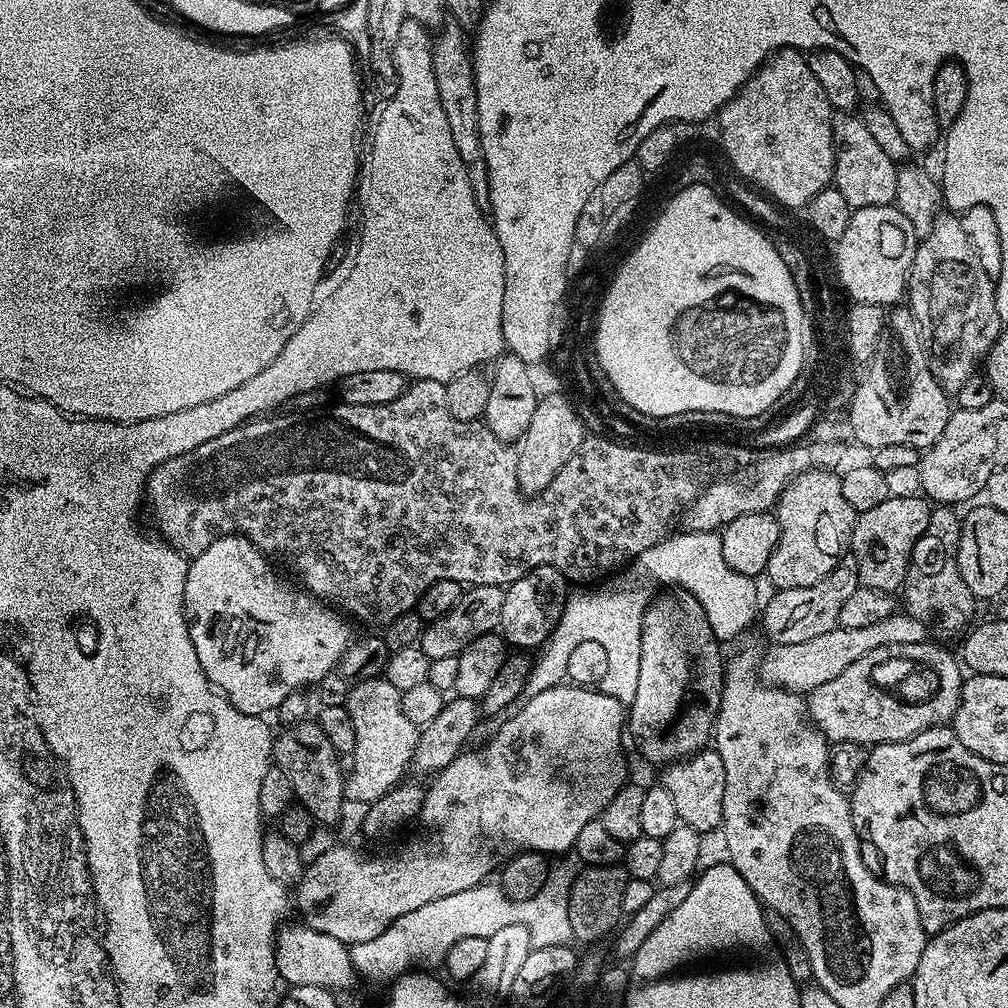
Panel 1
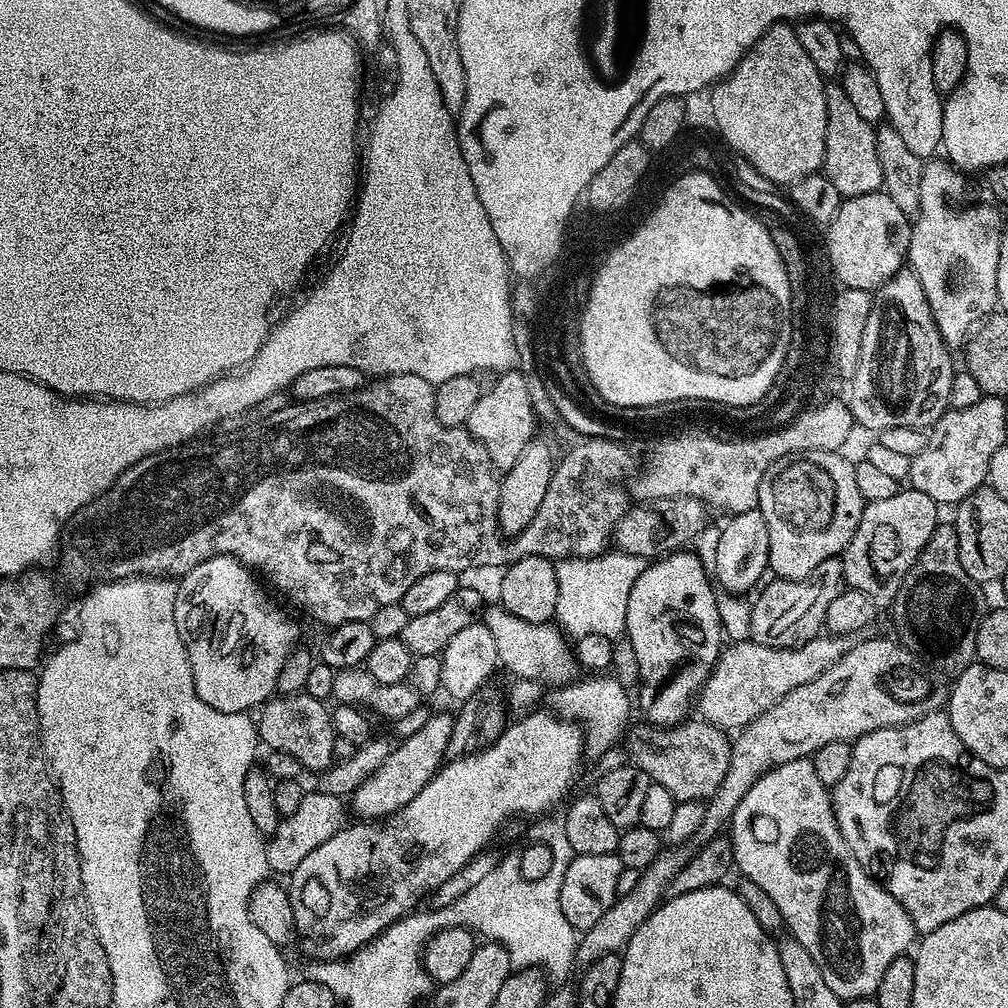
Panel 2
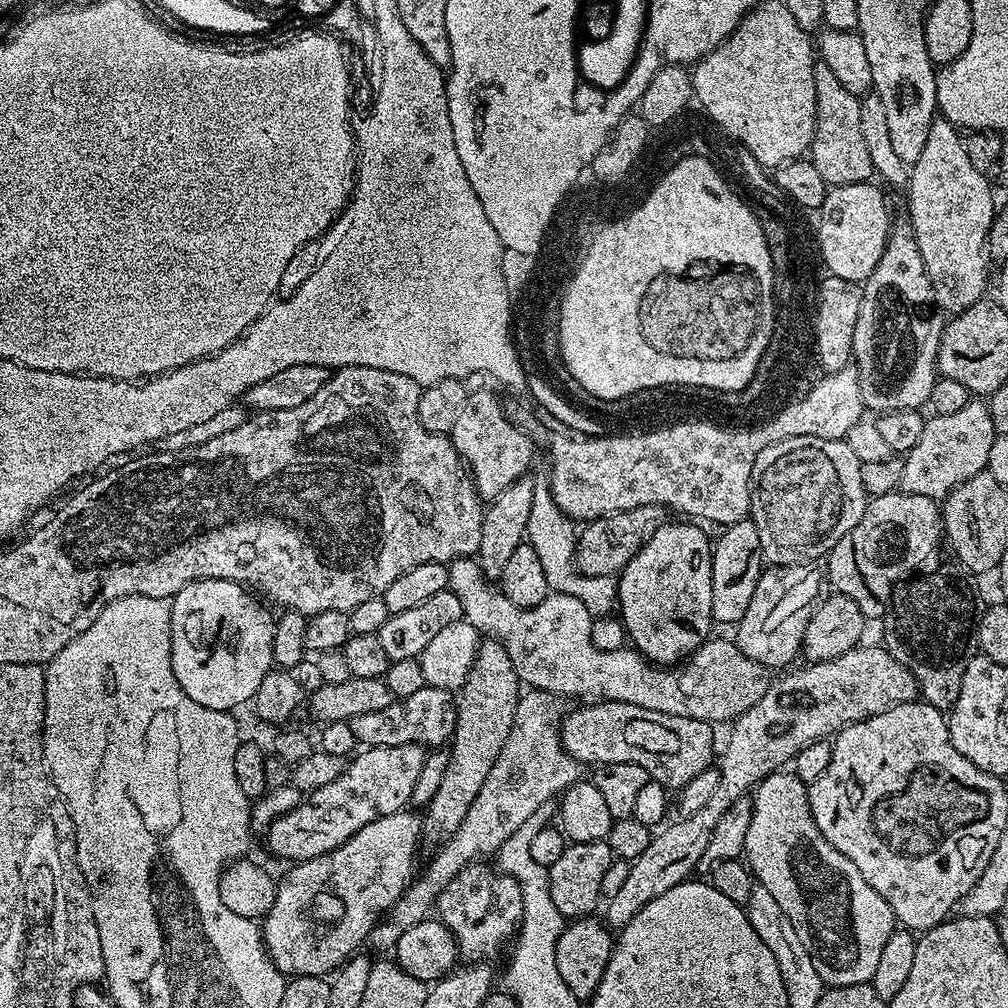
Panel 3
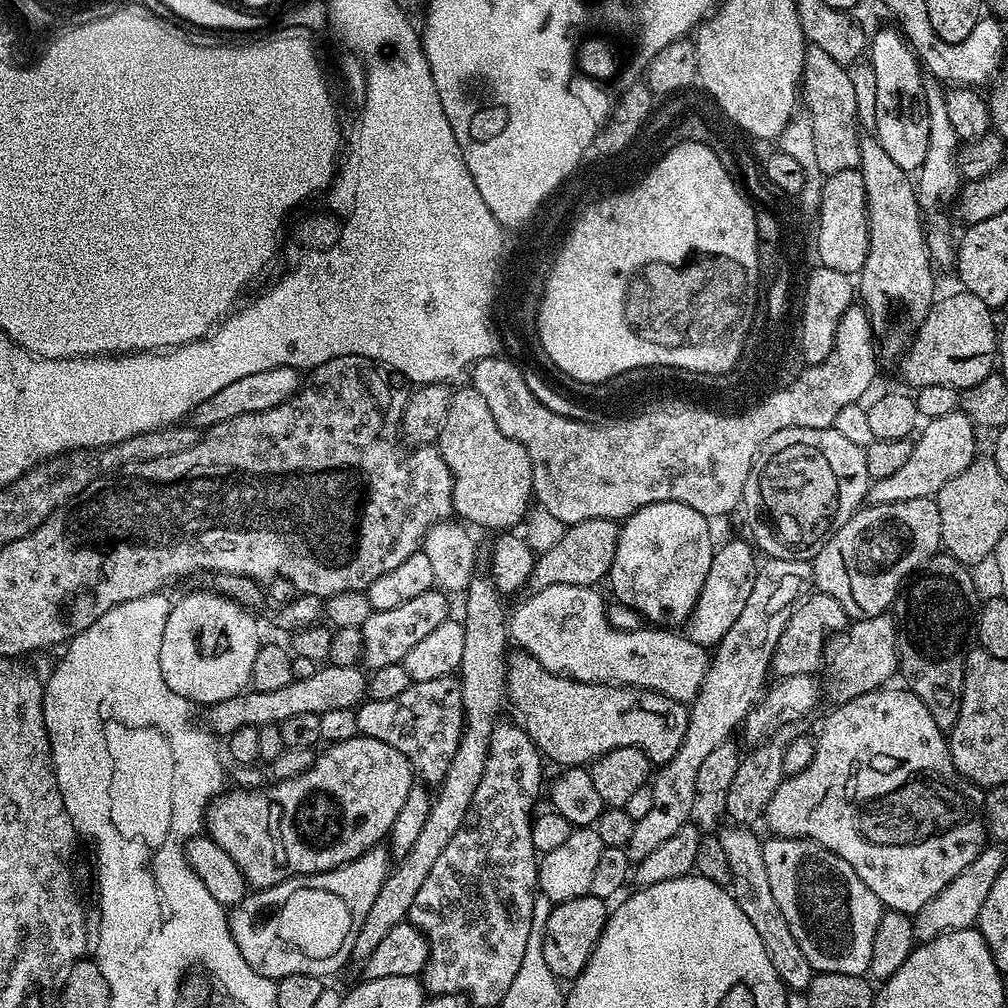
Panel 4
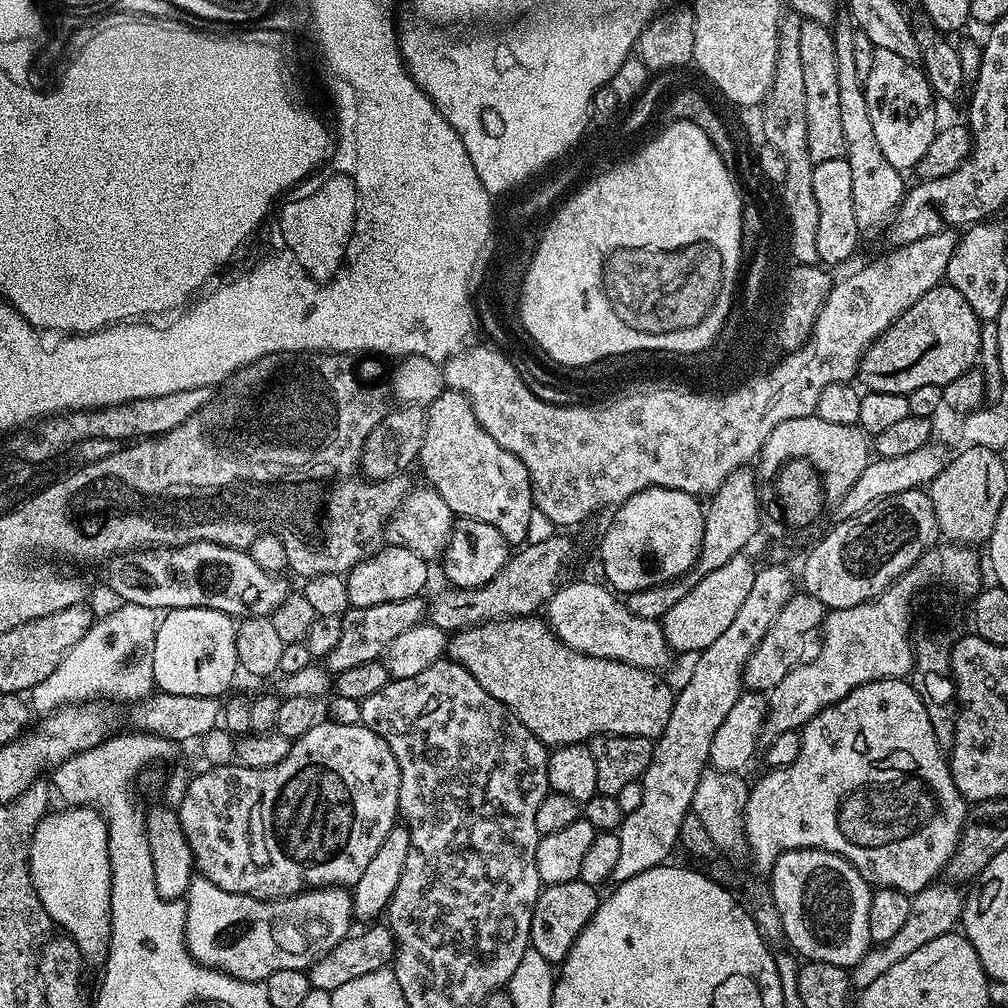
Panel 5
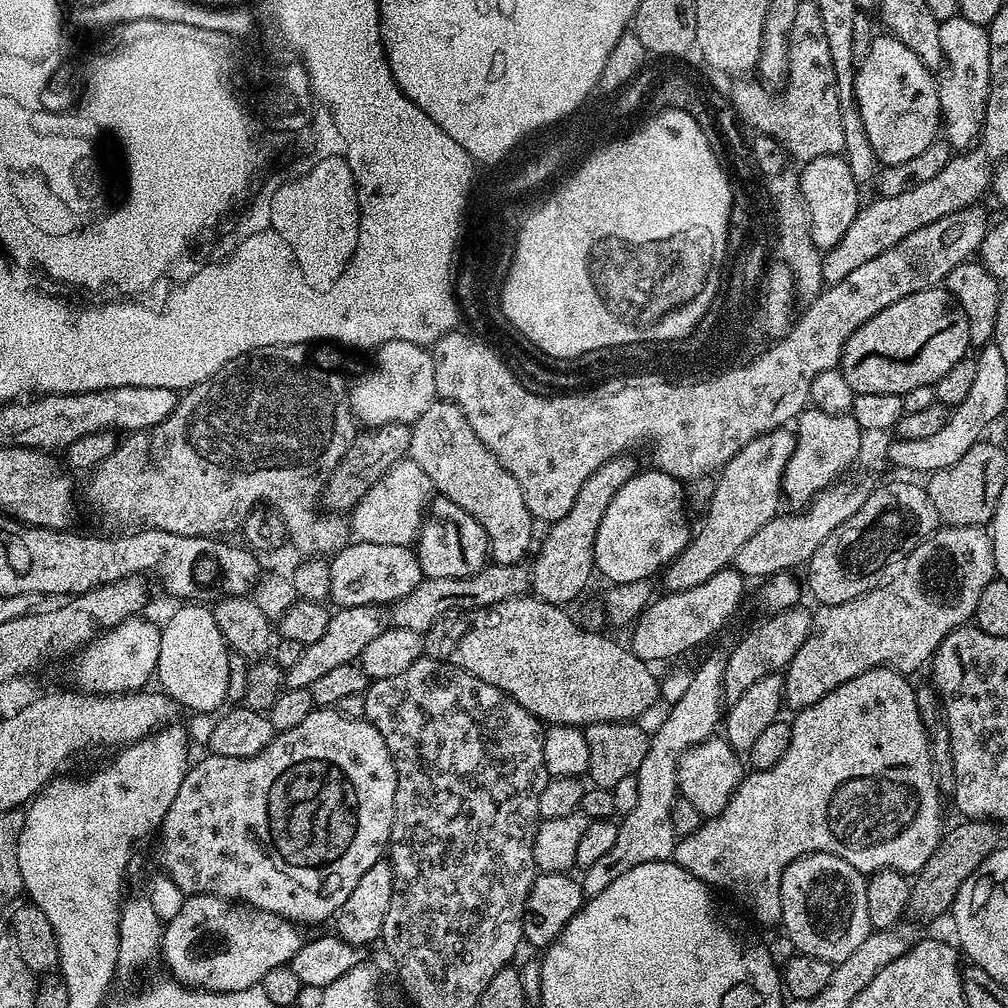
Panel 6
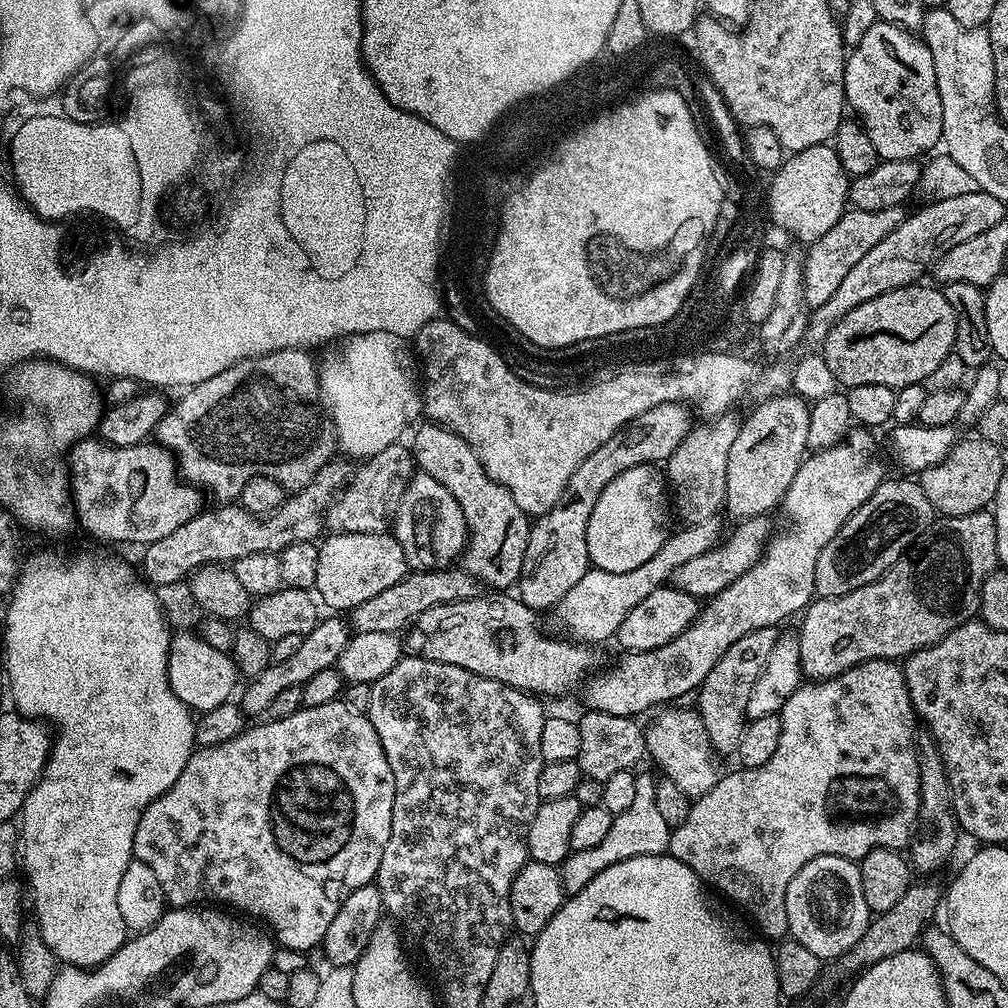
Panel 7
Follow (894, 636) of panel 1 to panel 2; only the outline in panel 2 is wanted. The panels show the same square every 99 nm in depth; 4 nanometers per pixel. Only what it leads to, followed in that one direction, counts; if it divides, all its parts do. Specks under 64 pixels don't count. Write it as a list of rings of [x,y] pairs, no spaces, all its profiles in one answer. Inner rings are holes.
[[[821,634],[810,642],[797,648],[775,648],[756,644],[750,638],[729,643],[721,651],[710,678],[698,693],[694,708],[699,719],[715,728],[739,730],[745,728],[755,716],[770,710],[786,694],[798,686],[806,686],[806,682],[814,682],[834,662],[838,662],[852,649],[854,643],[851,636],[834,636]]]

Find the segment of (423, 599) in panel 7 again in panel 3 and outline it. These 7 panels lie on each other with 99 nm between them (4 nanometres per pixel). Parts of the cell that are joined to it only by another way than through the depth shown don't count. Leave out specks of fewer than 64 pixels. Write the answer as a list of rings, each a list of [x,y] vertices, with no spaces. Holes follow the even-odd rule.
[[[658,504],[638,506],[629,512],[614,512],[610,516],[599,516],[597,520],[587,521],[579,529],[576,538],[576,551],[574,553],[574,567],[584,576],[616,576],[628,565],[640,545],[648,538],[653,528],[665,523],[666,512]]]

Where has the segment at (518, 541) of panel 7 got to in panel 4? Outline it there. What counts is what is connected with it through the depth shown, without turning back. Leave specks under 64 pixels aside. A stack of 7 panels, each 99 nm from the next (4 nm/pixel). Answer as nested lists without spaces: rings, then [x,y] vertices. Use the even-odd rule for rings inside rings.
[[[457,387],[453,391],[438,447],[450,468],[452,506],[461,521],[480,528],[500,528],[496,530],[512,530],[515,524],[516,527],[523,525],[534,500],[532,459],[514,438],[506,438],[506,434],[498,430],[486,398],[482,398],[476,388]]]

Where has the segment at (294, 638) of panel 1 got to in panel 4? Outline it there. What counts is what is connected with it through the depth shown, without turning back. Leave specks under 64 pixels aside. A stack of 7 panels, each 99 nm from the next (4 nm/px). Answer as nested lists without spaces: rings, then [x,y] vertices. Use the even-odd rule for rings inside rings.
[[[215,590],[192,592],[180,601],[177,599],[170,610],[170,618],[166,618],[166,634],[162,634],[160,669],[162,678],[166,678],[166,686],[196,706],[226,702],[228,698],[239,696],[245,691],[252,678],[254,658],[258,658],[258,650],[262,646],[260,628],[248,612],[251,611],[245,605],[229,600]]]

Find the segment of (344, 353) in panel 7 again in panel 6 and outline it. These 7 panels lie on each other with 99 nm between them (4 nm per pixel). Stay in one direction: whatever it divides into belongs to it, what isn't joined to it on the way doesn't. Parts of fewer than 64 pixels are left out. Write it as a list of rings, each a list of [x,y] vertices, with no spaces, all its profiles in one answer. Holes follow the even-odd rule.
[[[391,340],[375,349],[374,356],[376,365],[356,385],[353,383],[348,393],[353,416],[365,429],[387,424],[410,426],[438,399],[431,351],[422,344]]]

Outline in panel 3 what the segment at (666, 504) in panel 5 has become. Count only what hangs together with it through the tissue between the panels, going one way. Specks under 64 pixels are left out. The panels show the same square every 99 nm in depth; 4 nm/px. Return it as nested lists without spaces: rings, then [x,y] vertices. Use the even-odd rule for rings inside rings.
[[[665,522],[652,529],[648,534],[647,540],[640,545],[640,548],[632,558],[630,558],[628,565],[622,569],[618,574],[618,616],[624,622],[624,631],[627,639],[630,641],[631,647],[636,651],[648,657],[653,664],[657,666],[672,666],[677,662],[683,661],[697,646],[703,644],[705,640],[709,639],[711,628],[714,628],[714,621],[712,618],[712,546],[713,541],[708,540],[708,536],[703,532],[701,525],[696,522],[684,522],[688,524],[671,524]]]

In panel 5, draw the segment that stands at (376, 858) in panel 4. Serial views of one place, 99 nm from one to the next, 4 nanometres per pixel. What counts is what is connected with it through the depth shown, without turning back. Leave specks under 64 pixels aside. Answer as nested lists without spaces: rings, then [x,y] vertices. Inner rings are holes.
[[[197,875],[188,885],[186,893],[184,941],[189,954],[196,959],[197,964],[229,972],[239,980],[263,982],[278,970],[307,970],[350,935],[352,924],[352,893],[348,888],[310,888],[284,900],[259,900],[242,894],[230,894],[214,886],[214,882],[205,876]]]

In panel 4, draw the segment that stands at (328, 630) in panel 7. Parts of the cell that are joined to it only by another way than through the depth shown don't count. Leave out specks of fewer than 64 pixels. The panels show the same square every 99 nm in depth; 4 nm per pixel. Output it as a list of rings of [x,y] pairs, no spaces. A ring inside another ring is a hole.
[[[433,590],[418,594],[418,598],[410,598],[410,602],[402,602],[402,606],[394,606],[394,610],[370,613],[364,625],[359,628],[364,643],[363,663],[368,663],[372,670],[403,664],[406,654],[410,654],[410,650],[414,650],[414,646],[418,646],[426,634],[438,630],[438,626],[450,618],[447,599],[449,597],[443,591]]]

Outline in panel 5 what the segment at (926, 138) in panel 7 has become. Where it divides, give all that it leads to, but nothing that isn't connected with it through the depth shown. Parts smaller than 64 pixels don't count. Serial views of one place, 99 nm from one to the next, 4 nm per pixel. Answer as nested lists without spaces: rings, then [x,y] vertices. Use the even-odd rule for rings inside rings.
[[[884,54],[874,58],[874,68],[863,81],[866,106],[870,106],[870,122],[874,122],[874,135],[878,137],[878,147],[886,154],[886,162],[901,170],[915,169],[916,163],[930,150],[934,135],[932,128],[932,100],[934,93],[919,67],[898,57],[898,62],[890,62],[884,73]]]

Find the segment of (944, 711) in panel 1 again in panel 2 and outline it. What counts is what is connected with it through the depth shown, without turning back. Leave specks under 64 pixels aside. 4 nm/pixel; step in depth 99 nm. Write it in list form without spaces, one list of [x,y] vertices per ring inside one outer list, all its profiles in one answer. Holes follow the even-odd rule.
[[[895,639],[889,640],[864,640],[853,643],[852,649],[842,657],[830,670],[823,672],[814,682],[806,682],[806,686],[798,686],[782,698],[770,710],[758,714],[749,722],[745,728],[739,729],[731,741],[732,753],[730,754],[730,766],[726,770],[726,778],[722,778],[722,786],[712,795],[712,799],[707,801],[702,826],[698,826],[694,837],[697,845],[705,844],[707,840],[713,840],[721,835],[729,827],[734,810],[738,808],[738,802],[746,796],[746,790],[762,778],[770,769],[782,766],[786,762],[803,760],[811,757],[813,752],[817,752],[826,742],[842,742],[843,740],[855,742],[868,732],[873,732],[879,728],[895,728],[898,724],[909,724],[914,722],[919,716],[927,714],[924,704],[916,704],[916,708],[900,708],[900,704],[892,704],[880,688],[876,688],[876,676],[884,672],[884,668],[892,668],[892,664],[904,664],[908,660],[908,649],[901,646]]]

